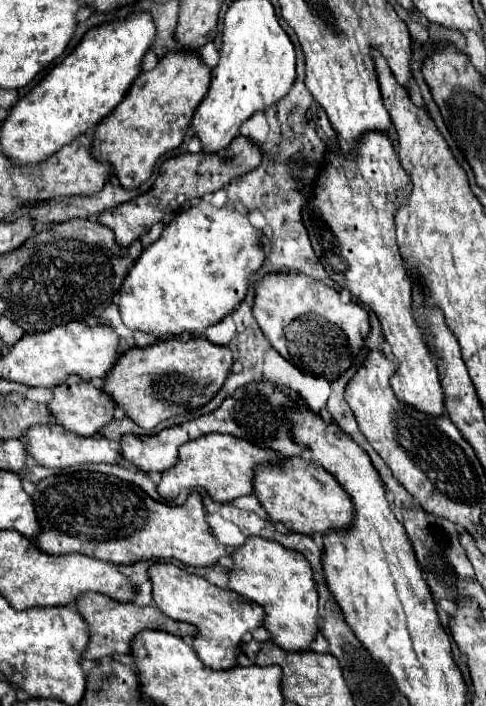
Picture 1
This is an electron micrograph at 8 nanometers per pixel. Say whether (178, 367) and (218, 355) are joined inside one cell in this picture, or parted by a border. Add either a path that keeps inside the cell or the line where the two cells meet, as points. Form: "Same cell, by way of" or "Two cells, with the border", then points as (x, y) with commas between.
Same cell, by way of (198, 362)

